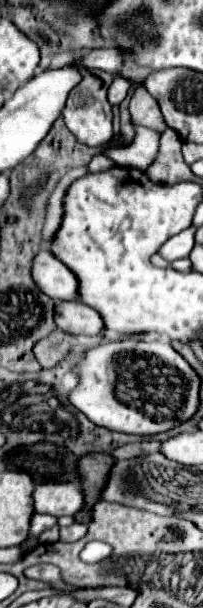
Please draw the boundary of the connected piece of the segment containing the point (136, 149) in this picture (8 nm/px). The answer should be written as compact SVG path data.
M133 124L133 128L135 128L135 138L131 144L127 144L125 148L103 148L103 152L119 166L137 168L145 172L157 158L161 134L137 124Z

